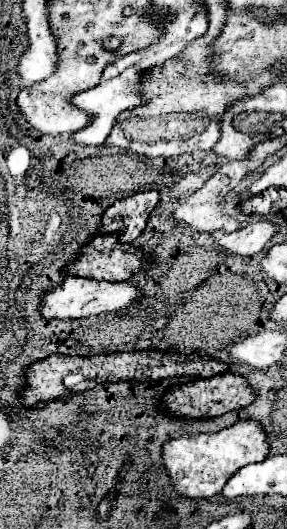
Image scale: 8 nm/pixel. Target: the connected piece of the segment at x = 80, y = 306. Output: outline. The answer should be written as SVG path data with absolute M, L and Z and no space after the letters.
M68 276L62 284L52 286L40 294L38 312L42 318L58 318L58 320L84 318L84 316L96 316L100 312L122 310L130 306L136 298L140 298L140 292L128 282L98 282L98 280Z

